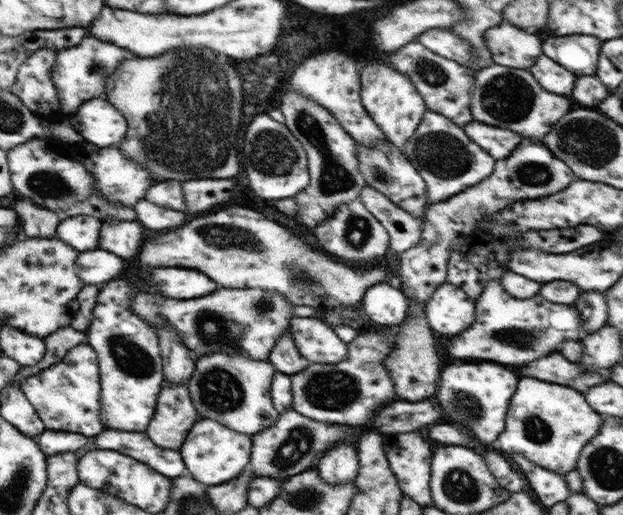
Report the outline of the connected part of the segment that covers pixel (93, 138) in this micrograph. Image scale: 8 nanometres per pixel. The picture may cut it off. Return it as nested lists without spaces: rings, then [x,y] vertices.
[[[107,98],[88,100],[68,117],[84,142],[99,148],[118,146],[127,135],[127,120]]]

